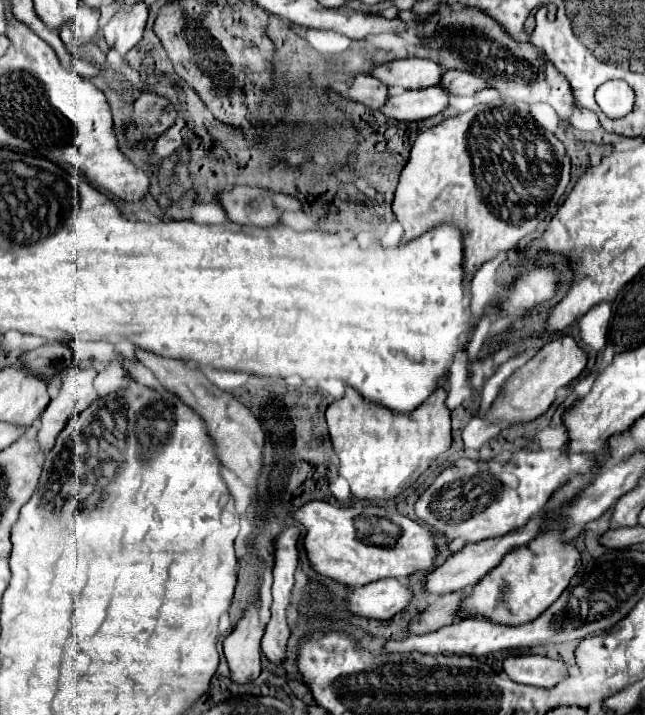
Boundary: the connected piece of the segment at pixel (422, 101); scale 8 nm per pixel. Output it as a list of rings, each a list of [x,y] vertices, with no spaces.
[[[435,85],[417,91],[403,91],[399,95],[389,97],[381,113],[397,121],[421,121],[441,113],[447,107],[447,103],[447,91]]]

